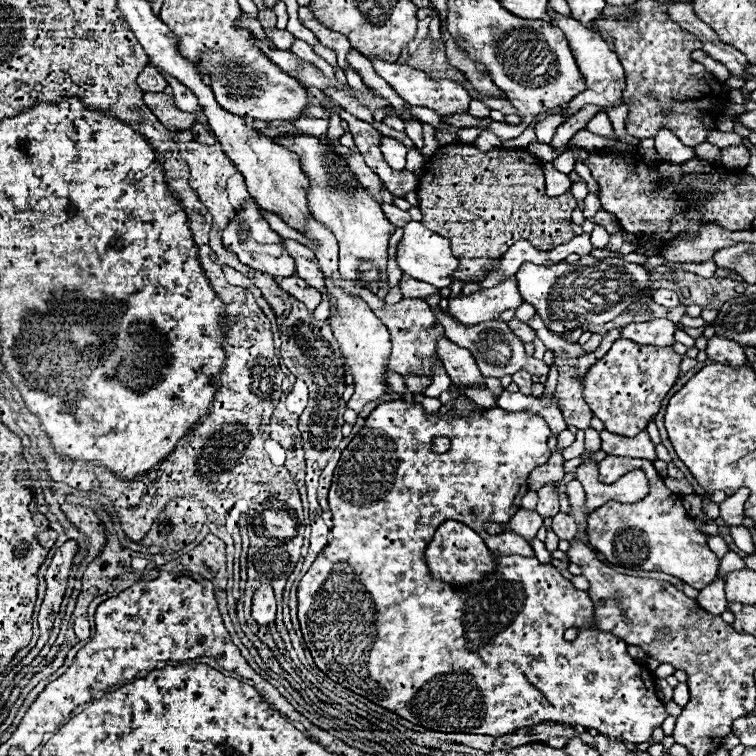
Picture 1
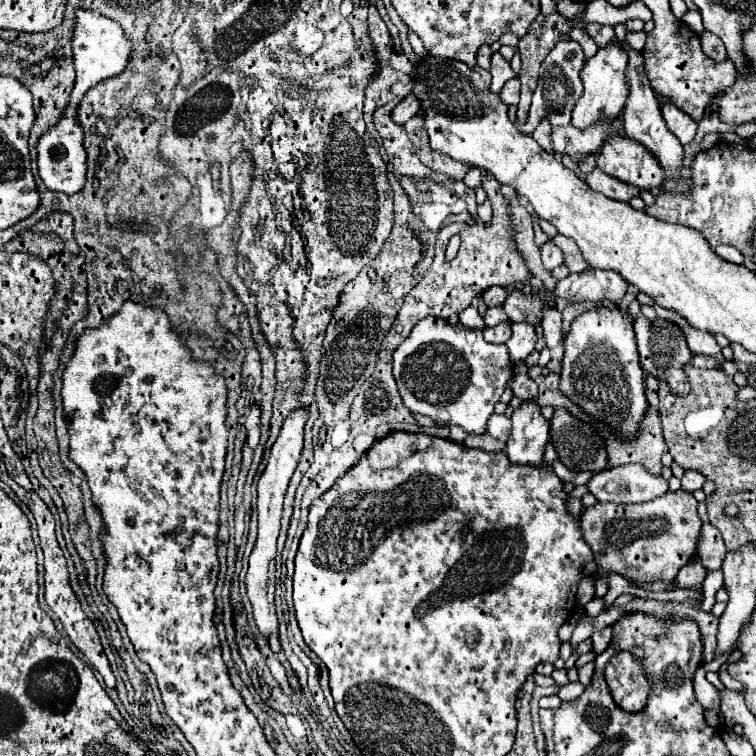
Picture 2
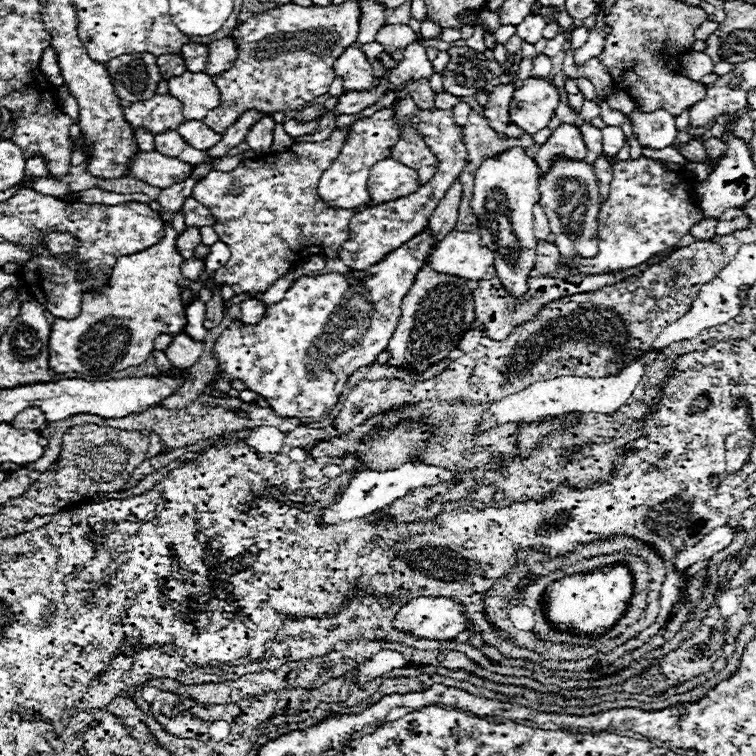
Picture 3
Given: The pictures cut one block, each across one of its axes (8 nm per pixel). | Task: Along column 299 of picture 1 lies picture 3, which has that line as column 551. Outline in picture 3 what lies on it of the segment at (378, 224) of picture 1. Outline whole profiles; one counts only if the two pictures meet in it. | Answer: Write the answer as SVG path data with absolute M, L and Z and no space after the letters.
M560 124L546 144L540 146L540 150L534 154L536 164L540 166L540 172L548 170L550 160L554 154L564 154L566 158L584 158L586 146L582 140L582 134L572 124Z

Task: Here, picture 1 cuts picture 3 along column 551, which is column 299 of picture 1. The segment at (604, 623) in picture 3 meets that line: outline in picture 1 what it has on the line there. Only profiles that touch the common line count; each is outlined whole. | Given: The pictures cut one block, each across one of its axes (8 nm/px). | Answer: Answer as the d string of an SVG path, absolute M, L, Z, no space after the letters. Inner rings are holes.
M386 402L380 404L366 420L362 430L352 438L352 442L346 446L342 452L342 458L336 466L332 488L330 488L330 510L332 510L332 542L318 554L314 560L312 568L304 574L304 578L298 584L298 620L302 626L302 636L307 649L312 654L316 666L334 682L342 684L344 688L372 700L374 704L406 718L412 724L424 726L428 730L436 732L448 732L448 730L468 730L468 734L492 734L498 738L500 734L512 734L512 730L520 730L526 726L534 726L540 722L558 722L566 726L582 726L588 730L598 730L610 740L624 740L632 744L648 742L652 738L652 730L656 726L662 726L666 720L668 712L664 708L664 702L658 700L656 696L656 686L652 674L646 670L646 682L644 682L644 668L638 664L630 654L628 654L628 644L620 642L620 638L612 634L604 634L600 630L592 630L592 600L588 598L586 592L576 590L570 580L562 578L560 570L554 568L552 564L540 564L534 556L534 550L530 548L524 538L518 534L512 534L512 530L504 530L502 534L488 534L484 530L484 524L496 522L496 524L508 524L510 518L520 510L522 496L528 492L528 474L536 468L548 462L550 450L548 450L548 436L550 428L540 416L532 416L528 412L516 412L508 414L502 408L492 408L492 410L482 410L464 418L454 418L446 414L440 418L438 414L426 414L418 404L414 402ZM436 436L446 436L450 438L452 446L444 454L436 454L432 450L432 438ZM446 520L458 520L466 526L472 526L478 530L480 526L480 536L488 546L512 546L510 556L498 556L500 570L492 574L492 578L484 578L478 584L472 584L468 590L452 590L452 586L444 582L436 582L428 574L428 566L424 562L424 550L428 542L432 540L432 534L440 522ZM576 626L580 628L580 634L574 642L566 642L562 636L564 632Z

